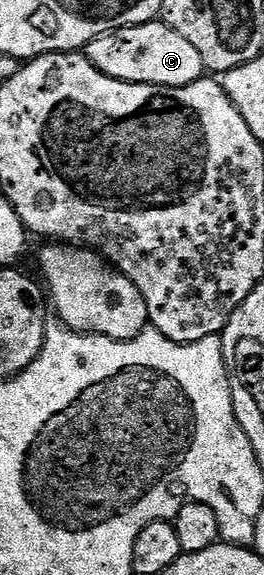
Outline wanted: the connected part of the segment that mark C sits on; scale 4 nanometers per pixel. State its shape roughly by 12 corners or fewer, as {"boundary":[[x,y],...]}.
{"boundary":[[168,24],[93,38],[87,61],[121,82],[189,86],[201,54]]}

